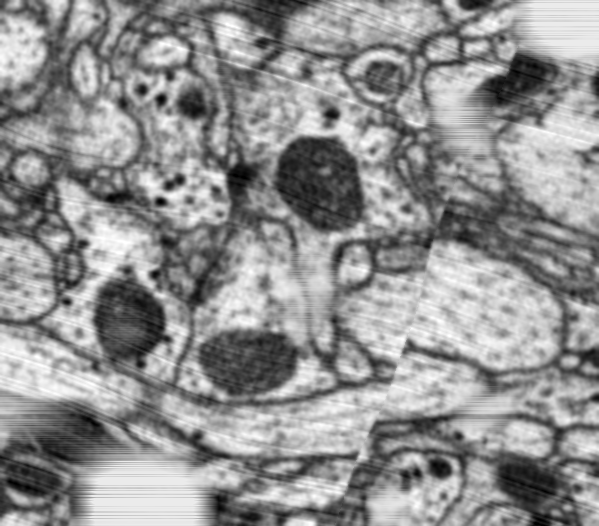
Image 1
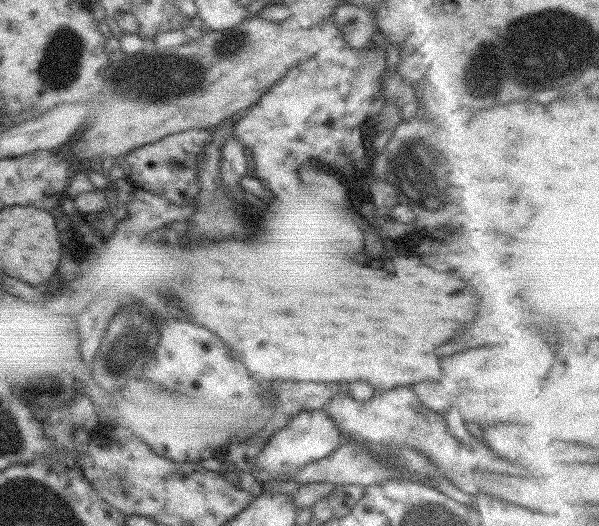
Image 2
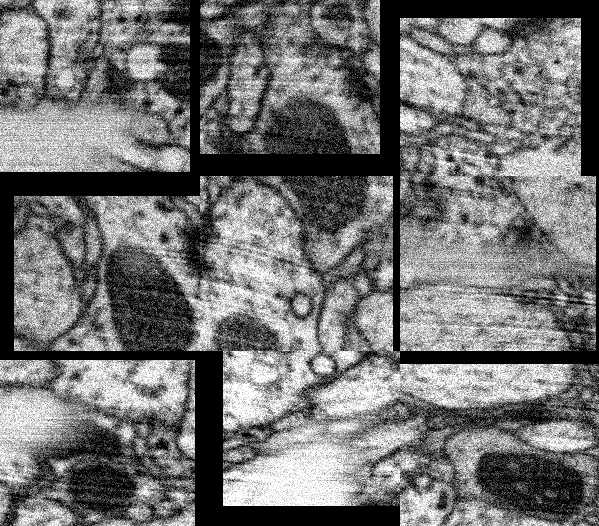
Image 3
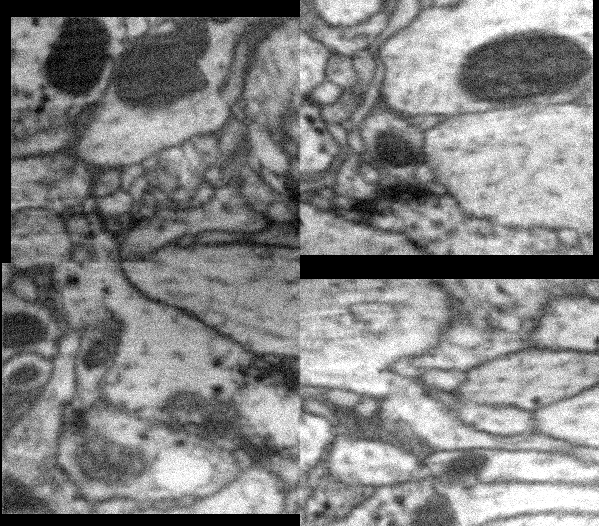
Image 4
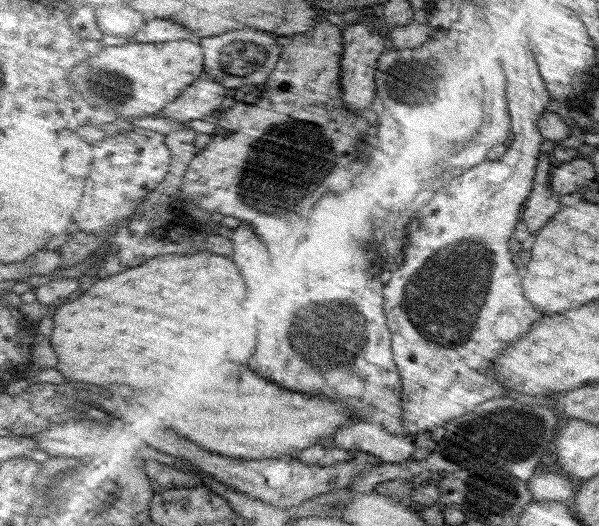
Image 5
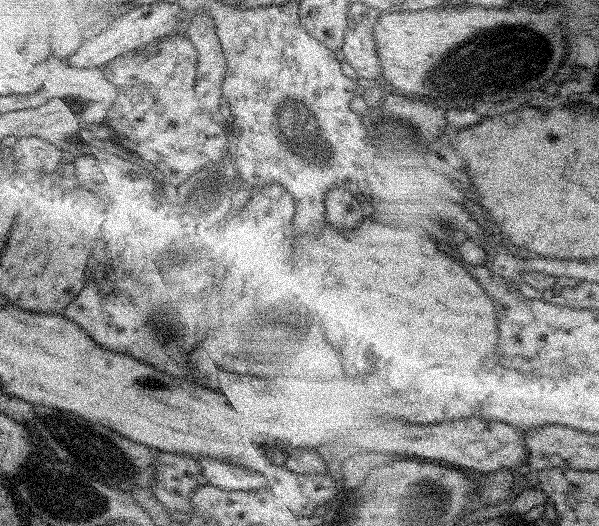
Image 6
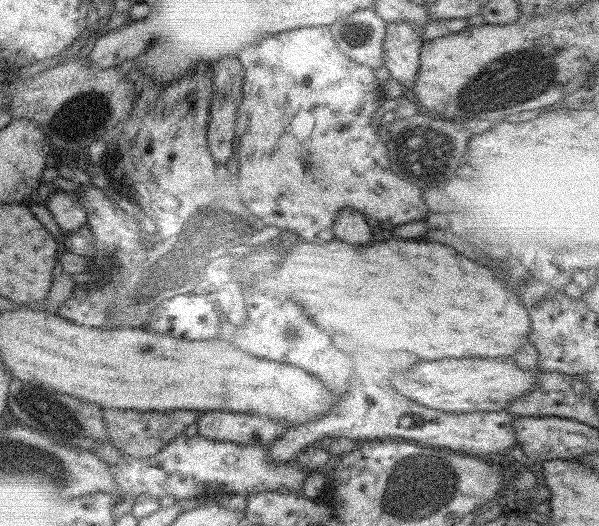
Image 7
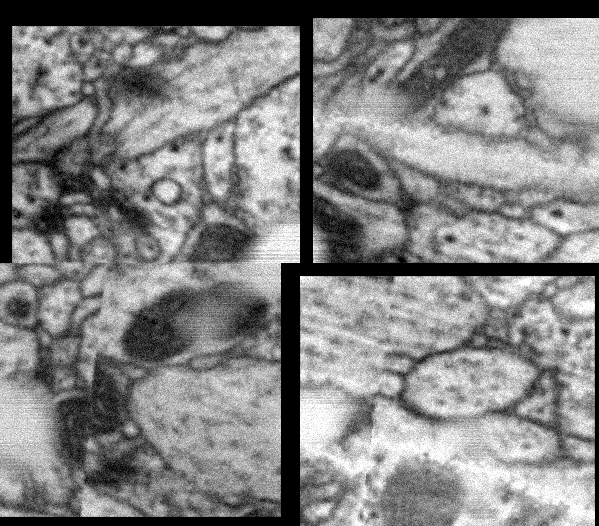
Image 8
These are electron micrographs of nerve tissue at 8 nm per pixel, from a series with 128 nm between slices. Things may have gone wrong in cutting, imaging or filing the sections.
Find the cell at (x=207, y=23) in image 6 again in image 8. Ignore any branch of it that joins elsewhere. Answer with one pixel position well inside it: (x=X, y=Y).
(x=217, y=146)

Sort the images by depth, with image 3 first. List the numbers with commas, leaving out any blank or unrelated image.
3, 5, 1, 6, 7, 8, 2, 4

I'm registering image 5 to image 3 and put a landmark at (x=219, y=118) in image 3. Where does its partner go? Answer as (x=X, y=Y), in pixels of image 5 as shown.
(x=373, y=139)

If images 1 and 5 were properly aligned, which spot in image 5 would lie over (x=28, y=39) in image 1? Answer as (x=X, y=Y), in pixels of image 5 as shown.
(x=546, y=34)

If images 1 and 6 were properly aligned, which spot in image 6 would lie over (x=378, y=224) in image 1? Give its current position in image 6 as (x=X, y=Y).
(x=365, y=180)

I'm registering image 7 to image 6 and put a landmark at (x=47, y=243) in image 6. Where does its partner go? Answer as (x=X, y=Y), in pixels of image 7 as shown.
(x=12, y=249)

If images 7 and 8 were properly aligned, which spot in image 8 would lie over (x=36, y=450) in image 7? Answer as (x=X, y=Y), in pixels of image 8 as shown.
(x=355, y=216)

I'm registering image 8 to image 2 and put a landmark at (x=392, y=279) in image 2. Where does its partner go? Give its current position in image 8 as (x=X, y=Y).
(x=370, y=284)

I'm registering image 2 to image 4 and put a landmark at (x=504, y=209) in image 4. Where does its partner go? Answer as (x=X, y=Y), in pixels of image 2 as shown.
(x=519, y=228)

